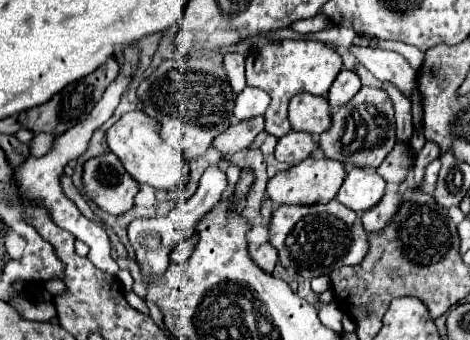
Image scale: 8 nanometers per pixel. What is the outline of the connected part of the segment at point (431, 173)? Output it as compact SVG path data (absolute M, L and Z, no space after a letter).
M440 159L432 161L430 165L426 165L426 171L424 171L424 187L426 187L428 193L434 191L434 183L436 183L438 171L440 171Z

